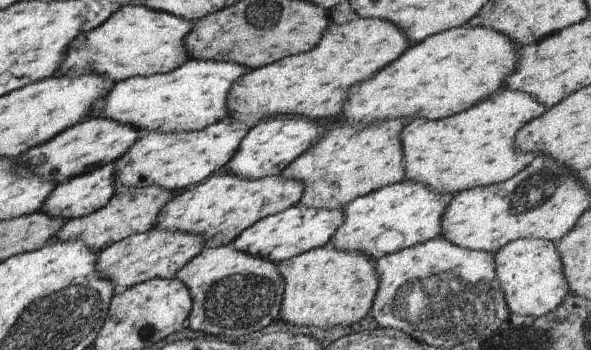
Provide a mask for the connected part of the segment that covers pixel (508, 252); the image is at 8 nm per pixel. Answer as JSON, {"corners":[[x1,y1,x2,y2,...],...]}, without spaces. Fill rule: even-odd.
{"corners":[[519,238,494,253,495,279,503,292,510,315,539,317,555,309,569,295,562,263,552,241]]}

